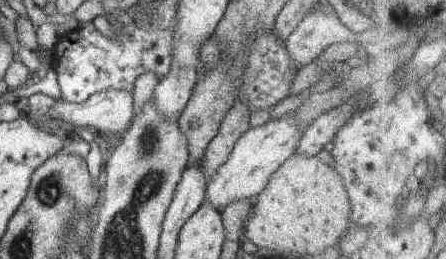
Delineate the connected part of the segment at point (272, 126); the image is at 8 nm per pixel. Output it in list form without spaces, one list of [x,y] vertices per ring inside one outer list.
[[[289,113],[278,120],[269,120],[263,126],[250,128],[234,144],[229,160],[218,166],[210,178],[205,190],[205,201],[222,211],[234,200],[256,197],[268,184],[268,180],[278,171],[294,154],[301,140],[302,128],[296,124],[296,113]]]

